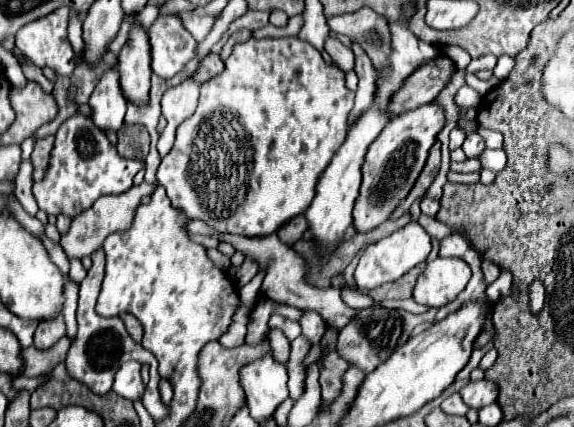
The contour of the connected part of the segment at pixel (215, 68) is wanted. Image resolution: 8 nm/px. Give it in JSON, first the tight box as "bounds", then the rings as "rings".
{"bounds":[194,54,224,84],"rings":[[[208,54],[208,56],[202,60],[202,64],[200,64],[198,72],[194,74],[194,78],[202,84],[202,82],[210,80],[212,76],[220,74],[222,70],[224,70],[224,62],[220,60],[220,56],[218,56],[218,54]]]}

